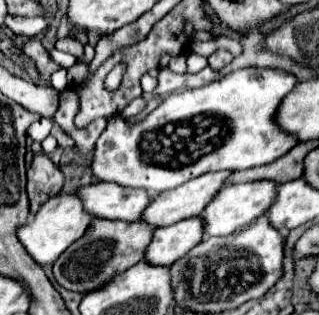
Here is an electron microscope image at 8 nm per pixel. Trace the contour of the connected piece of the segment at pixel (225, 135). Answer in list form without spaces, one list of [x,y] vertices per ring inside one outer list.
[[[246,67],[234,73],[224,75],[222,79],[202,85],[198,89],[186,89],[184,93],[172,93],[164,99],[146,119],[130,125],[122,117],[108,119],[108,127],[96,143],[96,153],[92,161],[92,173],[100,181],[126,181],[118,185],[140,187],[152,195],[174,189],[194,177],[200,177],[208,171],[242,171],[256,165],[266,165],[288,153],[300,141],[296,135],[286,133],[276,123],[276,111],[280,101],[294,89],[296,77],[282,69],[264,69],[264,67]]]

